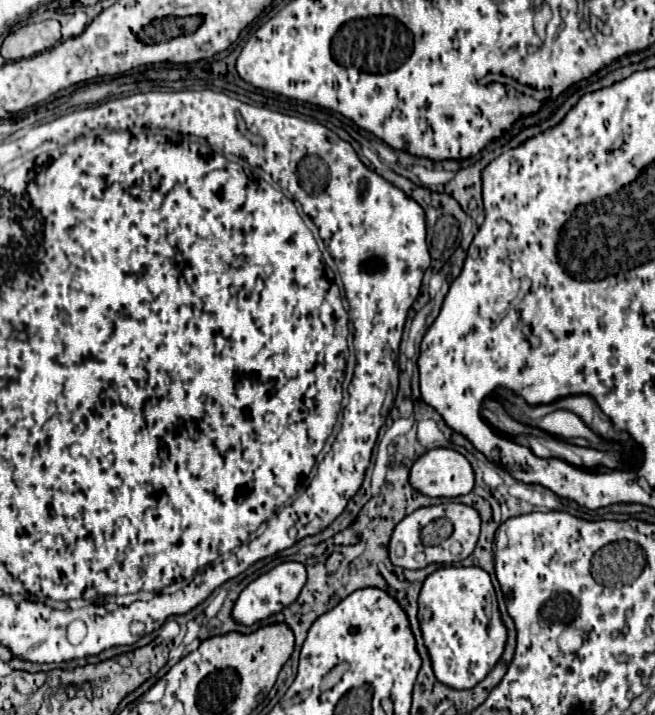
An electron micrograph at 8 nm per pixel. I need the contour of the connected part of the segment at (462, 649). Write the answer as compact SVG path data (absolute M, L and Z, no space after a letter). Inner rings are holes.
M444 566L426 578L420 592L420 628L436 678L458 690L472 688L486 678L502 658L508 638L492 578L478 566Z

